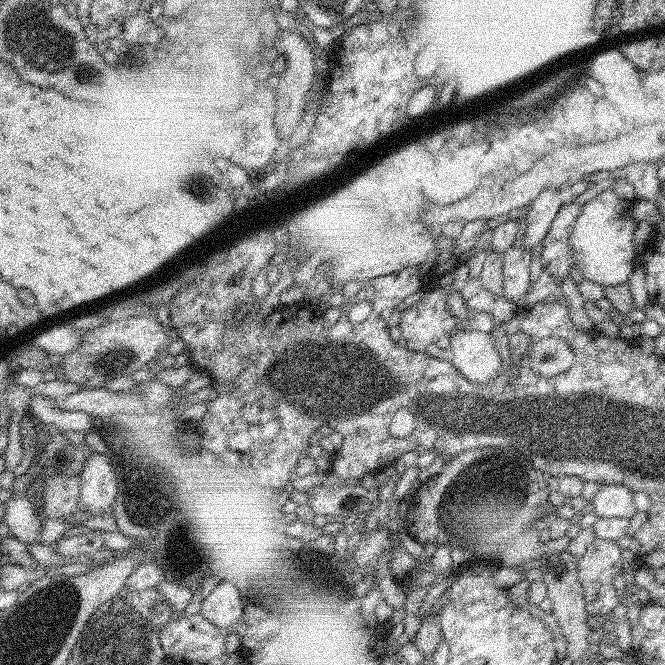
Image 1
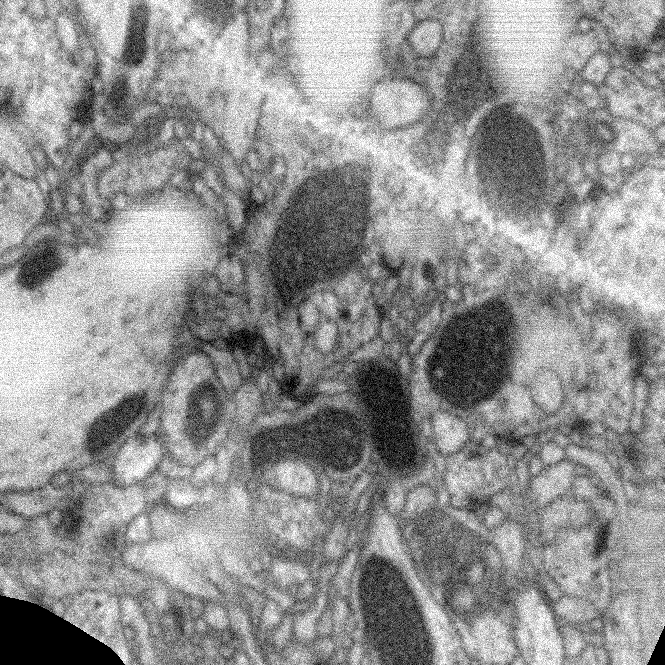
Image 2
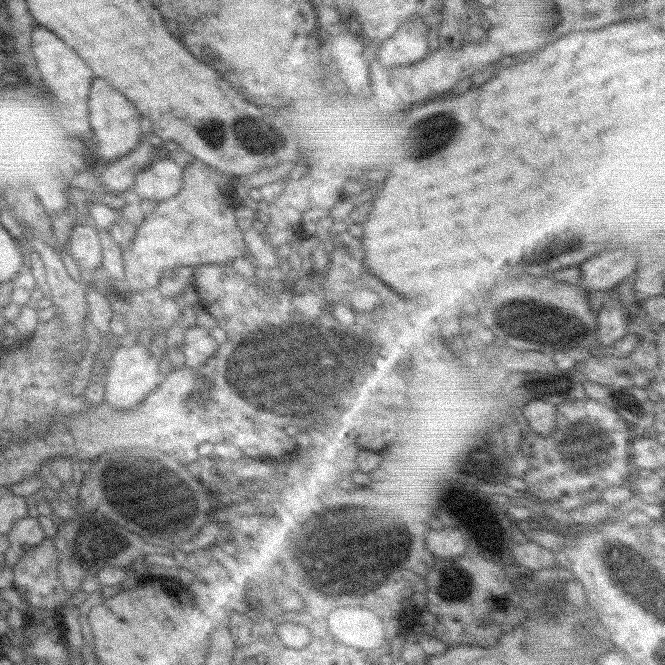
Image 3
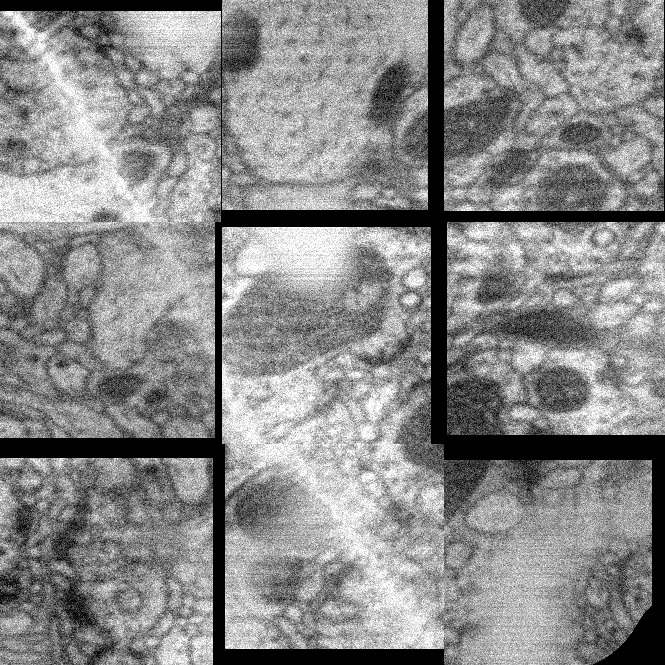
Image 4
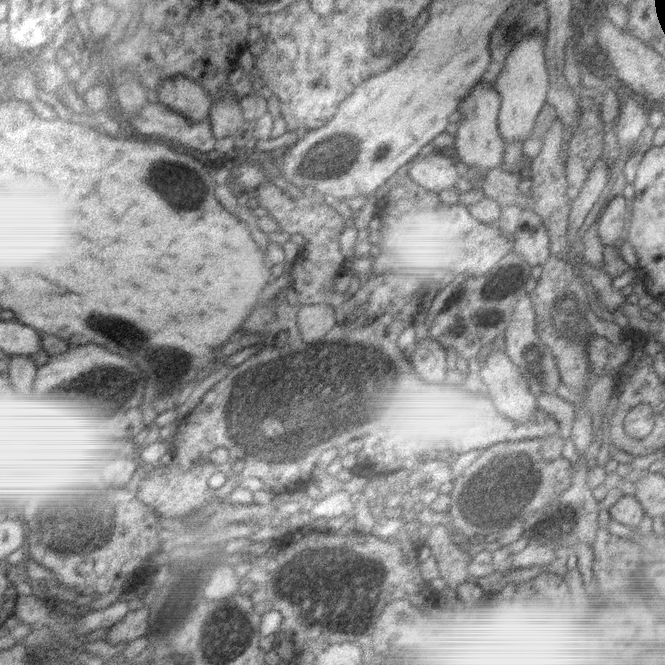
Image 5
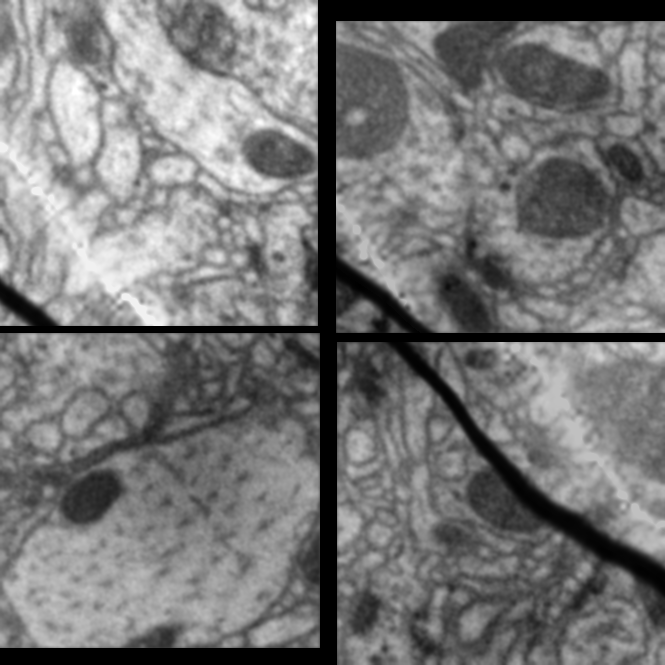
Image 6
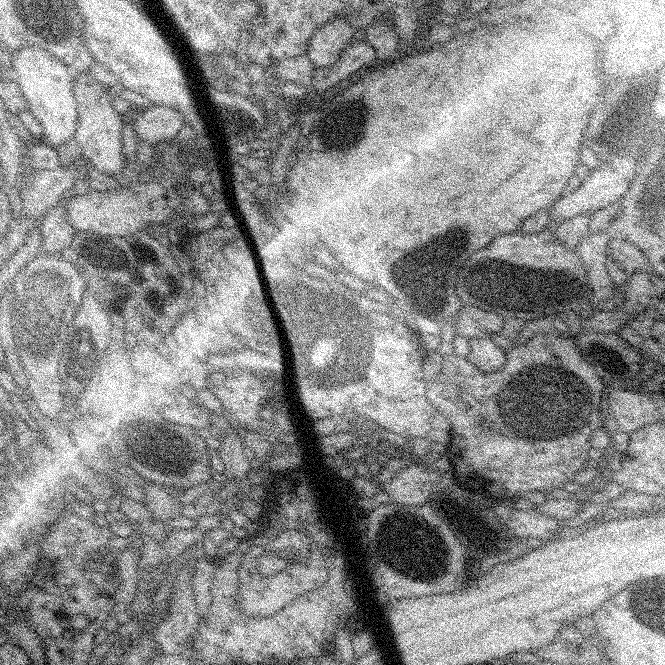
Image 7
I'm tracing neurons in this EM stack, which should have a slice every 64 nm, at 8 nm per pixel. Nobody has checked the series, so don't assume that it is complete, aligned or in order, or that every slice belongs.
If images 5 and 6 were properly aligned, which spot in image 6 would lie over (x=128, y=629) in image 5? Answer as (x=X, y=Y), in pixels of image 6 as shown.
(x=508, y=317)

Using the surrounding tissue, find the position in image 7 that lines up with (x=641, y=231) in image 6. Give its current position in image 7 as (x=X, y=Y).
(x=630, y=423)

